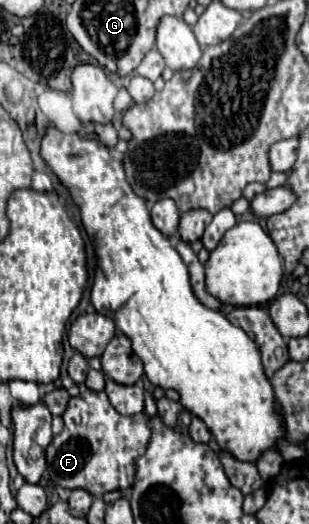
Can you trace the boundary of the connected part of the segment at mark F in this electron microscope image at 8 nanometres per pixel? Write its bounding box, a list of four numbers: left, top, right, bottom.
[46,384,150,496]

